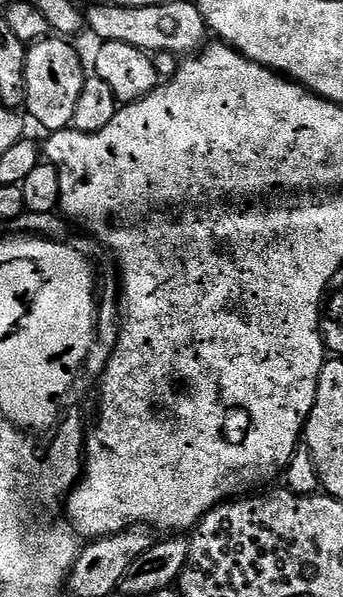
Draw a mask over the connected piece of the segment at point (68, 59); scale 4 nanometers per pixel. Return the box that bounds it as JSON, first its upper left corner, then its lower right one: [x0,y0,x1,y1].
[25,36,85,132]

